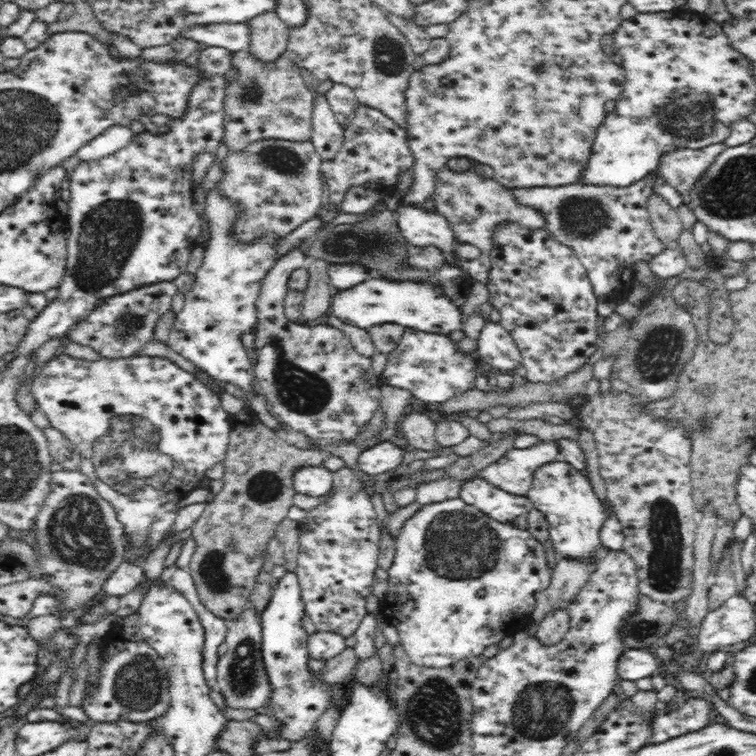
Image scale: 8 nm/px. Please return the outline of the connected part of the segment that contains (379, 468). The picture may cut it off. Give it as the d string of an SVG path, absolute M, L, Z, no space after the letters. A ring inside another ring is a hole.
M384 441L360 453L358 464L366 474L384 474L398 468L402 462L402 448L390 441Z

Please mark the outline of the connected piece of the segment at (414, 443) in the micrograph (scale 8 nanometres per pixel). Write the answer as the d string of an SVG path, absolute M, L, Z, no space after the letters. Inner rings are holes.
M418 410L411 411L407 415L403 415L400 422L400 431L405 436L408 448L427 450L434 452L438 450L440 454L440 444L435 437L436 424Z

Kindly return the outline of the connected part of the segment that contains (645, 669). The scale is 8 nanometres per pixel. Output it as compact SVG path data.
M626 649L617 662L617 676L624 680L652 677L660 672L652 649Z

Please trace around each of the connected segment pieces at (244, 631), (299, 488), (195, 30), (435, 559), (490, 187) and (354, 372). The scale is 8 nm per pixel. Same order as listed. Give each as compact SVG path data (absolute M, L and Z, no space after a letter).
M248 606L238 619L229 621L227 625L225 642L228 650L219 656L216 665L217 686L224 696L226 707L251 710L268 707L272 699L272 684L262 662L261 618L254 608Z
M302 466L294 472L292 485L297 493L308 496L324 496L334 485L333 472L324 466Z
M247 23L196 25L184 29L183 36L202 46L220 46L231 53L246 51L250 42Z
M460 497L444 502L435 502L423 505L423 507L408 518L397 532L395 538L395 555L392 566L388 568L388 583L390 588L385 597L385 605L382 611L386 624L394 626L400 636L399 644L404 648L409 659L418 666L428 668L444 668L452 666L458 660L464 660L470 656L481 656L486 647L498 645L506 636L514 636L518 631L524 631L532 612L535 610L535 596L550 587L553 569L550 569L544 546L534 538L530 531L522 530L513 523L501 523L491 519L487 514L474 506L466 504Z
M447 166L436 174L436 184L434 189L435 212L447 218L453 225L453 232L458 242L474 244L481 249L481 255L473 260L456 260L458 266L465 272L471 281L482 282L487 284L492 266L490 259L490 250L495 229L505 223L518 223L518 225L537 230L546 226L544 217L535 208L524 206L511 193L511 189L502 186L493 178L485 178L482 175L474 173L471 169L465 172L454 172Z
M305 244L278 258L263 278L255 302L255 384L265 396L270 414L290 429L317 441L349 441L380 406L383 383L375 376L370 357L360 355L339 328L326 323L309 326L285 316L283 304L290 275L309 261L303 251Z

